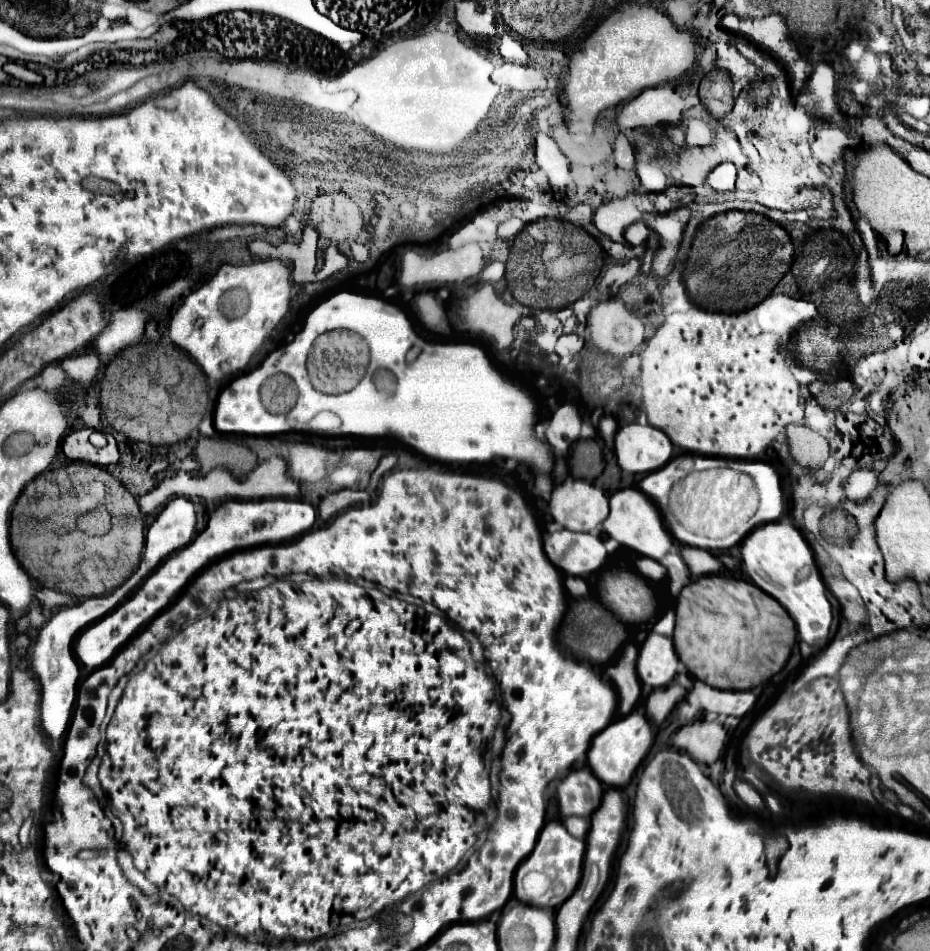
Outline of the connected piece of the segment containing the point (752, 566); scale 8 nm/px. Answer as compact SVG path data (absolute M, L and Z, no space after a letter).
M768 522L752 530L740 544L740 558L752 582L776 598L792 616L802 642L816 646L820 640L828 640L832 606L826 598L826 586L820 578L810 544L792 522Z

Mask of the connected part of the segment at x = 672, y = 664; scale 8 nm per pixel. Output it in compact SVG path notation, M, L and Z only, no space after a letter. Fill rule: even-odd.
M650 632L638 654L638 676L644 684L660 688L672 682L678 670L678 656L670 638Z

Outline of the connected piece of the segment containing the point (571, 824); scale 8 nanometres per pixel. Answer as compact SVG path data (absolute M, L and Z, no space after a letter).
M570 816L570 818L566 820L566 830L568 830L574 838L584 840L584 838L586 838L588 828L590 828L590 820L586 820L586 818L580 818L580 816Z

